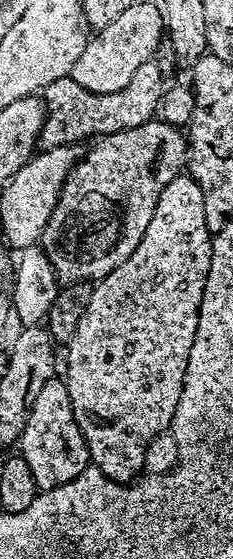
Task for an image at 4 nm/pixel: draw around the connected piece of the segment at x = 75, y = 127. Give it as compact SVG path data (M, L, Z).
M153 59L143 62L134 71L129 84L114 93L92 93L72 80L71 75L58 78L58 82L50 82L50 86L46 86L42 93L44 121L39 147L46 149L80 144L87 136L99 138L130 130L134 126L142 126L157 115L165 87L166 80Z

